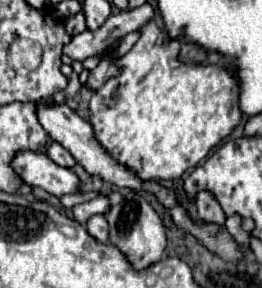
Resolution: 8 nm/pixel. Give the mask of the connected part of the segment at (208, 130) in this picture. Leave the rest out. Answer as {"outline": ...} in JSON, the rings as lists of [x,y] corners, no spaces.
{"outline":[[[153,21],[141,29],[139,41],[133,49],[119,59],[121,75],[109,79],[91,97],[91,125],[99,143],[111,151],[111,155],[133,167],[141,179],[179,179],[187,169],[195,167],[207,153],[241,121],[239,109],[239,79],[235,69],[221,65],[187,65],[179,61],[181,37],[171,39]]]}

